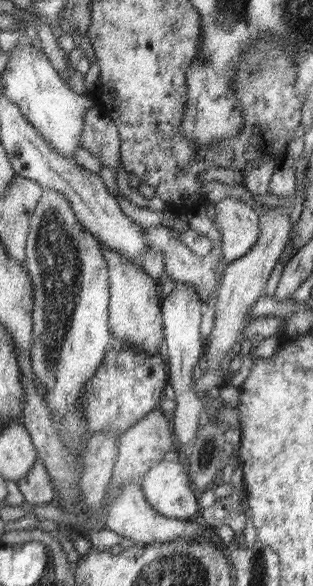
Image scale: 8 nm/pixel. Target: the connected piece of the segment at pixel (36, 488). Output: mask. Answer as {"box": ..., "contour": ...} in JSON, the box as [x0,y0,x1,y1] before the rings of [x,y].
{"box":[17,460,56,505],"contour":[[[38,460],[29,475],[17,483],[27,505],[47,505],[55,498],[56,489],[43,462]]]}

